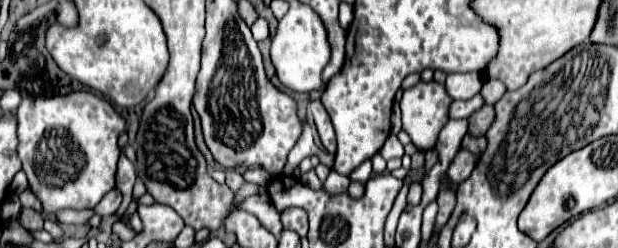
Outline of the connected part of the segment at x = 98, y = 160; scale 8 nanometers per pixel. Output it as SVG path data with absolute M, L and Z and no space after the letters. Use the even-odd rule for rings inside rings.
M72 92L68 96L58 94L24 98L16 110L20 160L22 170L28 176L30 190L40 198L46 216L54 216L62 208L84 210L94 208L106 192L116 184L116 162L120 156L118 134L126 130L124 118L106 102L90 92Z

